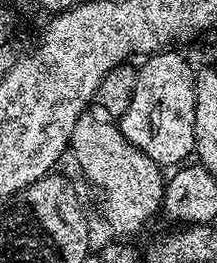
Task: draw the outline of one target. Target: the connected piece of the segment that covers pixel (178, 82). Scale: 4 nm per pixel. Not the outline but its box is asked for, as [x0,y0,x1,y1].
[119,49,197,169]

